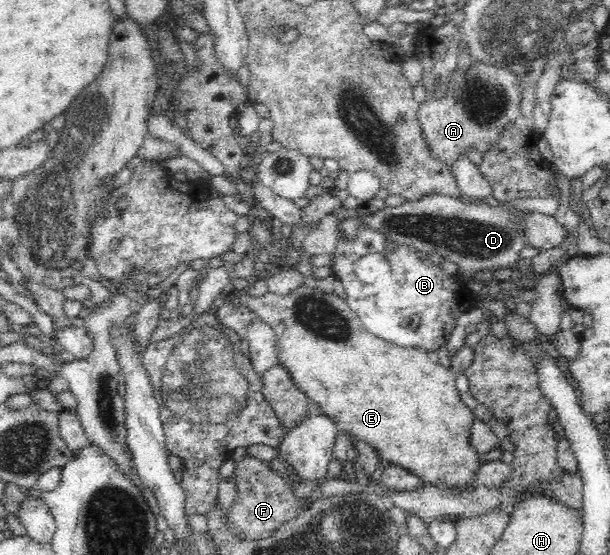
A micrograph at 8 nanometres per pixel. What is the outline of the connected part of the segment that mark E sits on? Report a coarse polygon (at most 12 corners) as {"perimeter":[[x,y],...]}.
{"perimeter":[[308,277],[241,294],[327,417],[439,489],[481,455],[456,375]]}

